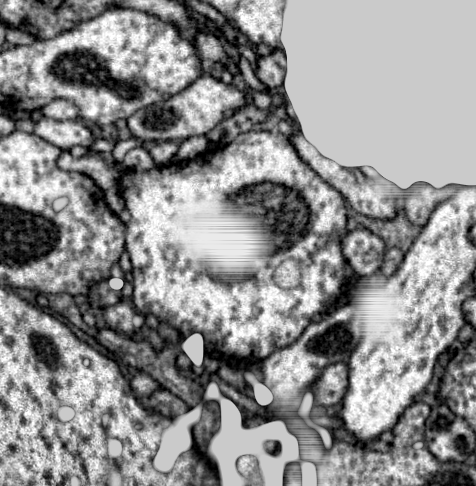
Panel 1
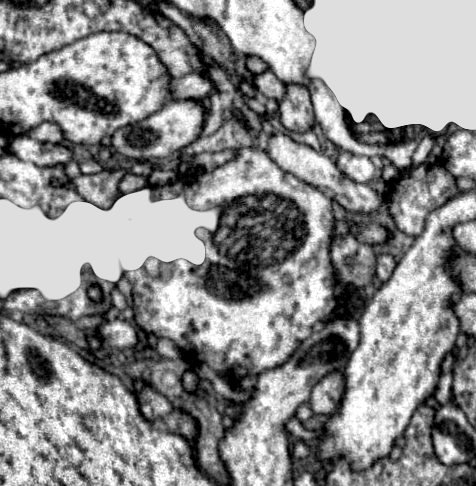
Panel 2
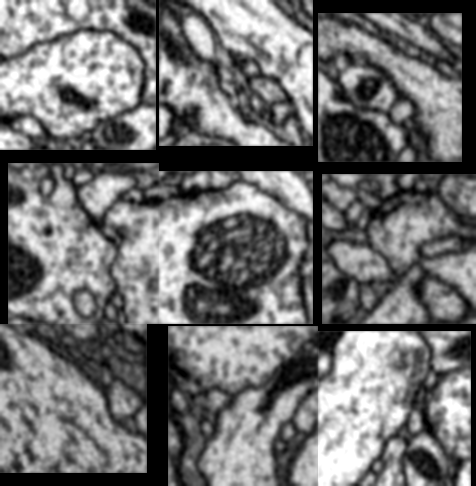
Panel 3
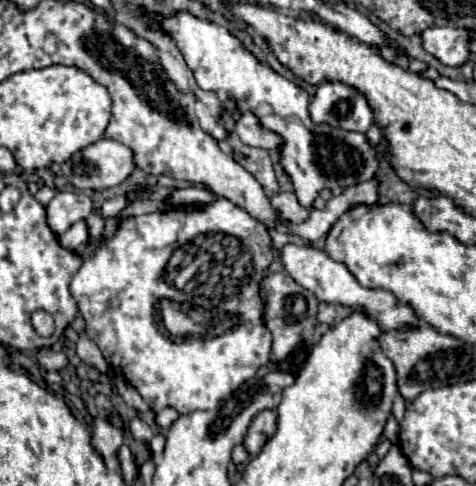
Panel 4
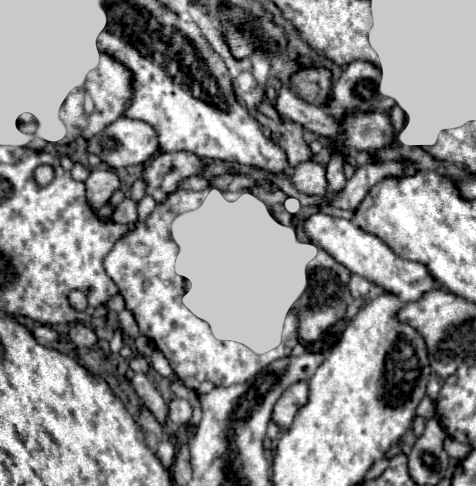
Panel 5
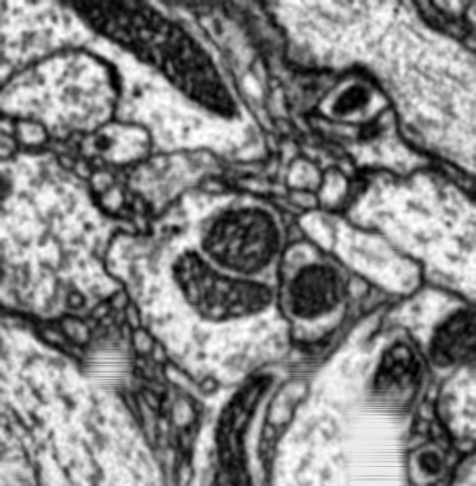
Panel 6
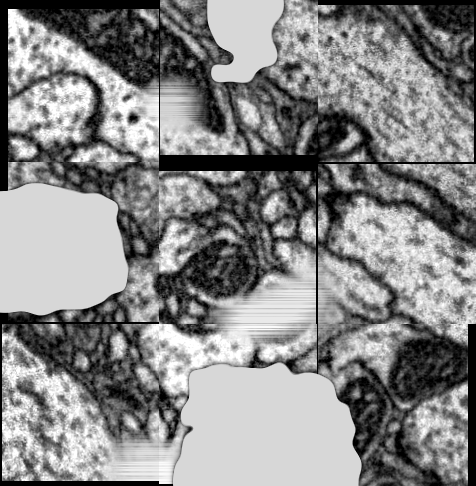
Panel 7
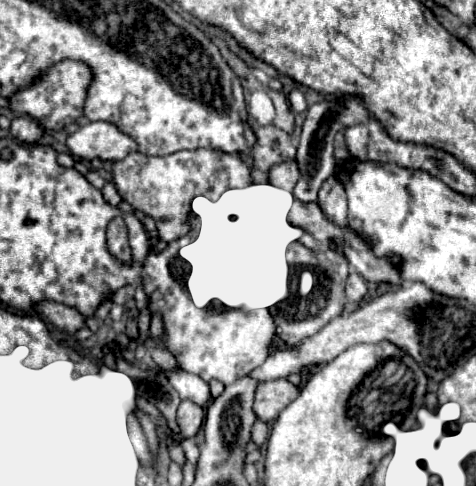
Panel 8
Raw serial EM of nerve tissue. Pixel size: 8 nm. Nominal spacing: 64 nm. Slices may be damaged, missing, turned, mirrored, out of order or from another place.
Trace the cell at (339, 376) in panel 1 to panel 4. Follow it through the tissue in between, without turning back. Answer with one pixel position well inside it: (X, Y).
(264, 426)

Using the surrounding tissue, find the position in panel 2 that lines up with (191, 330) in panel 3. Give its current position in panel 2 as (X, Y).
(202, 316)

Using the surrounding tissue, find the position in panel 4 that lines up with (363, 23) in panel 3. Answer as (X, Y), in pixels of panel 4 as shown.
(347, 37)

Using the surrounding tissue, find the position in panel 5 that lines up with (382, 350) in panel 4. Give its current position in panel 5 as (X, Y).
(417, 323)

